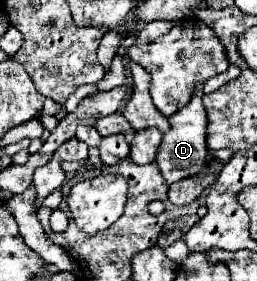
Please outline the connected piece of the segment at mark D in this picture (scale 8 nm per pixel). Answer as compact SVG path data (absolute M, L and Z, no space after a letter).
M198 84L198 94L194 94L192 102L186 104L182 110L172 114L170 130L162 138L162 150L158 150L158 168L166 180L166 184L174 184L186 176L194 176L202 170L208 158L208 146L206 146L206 112L202 104L202 84Z

